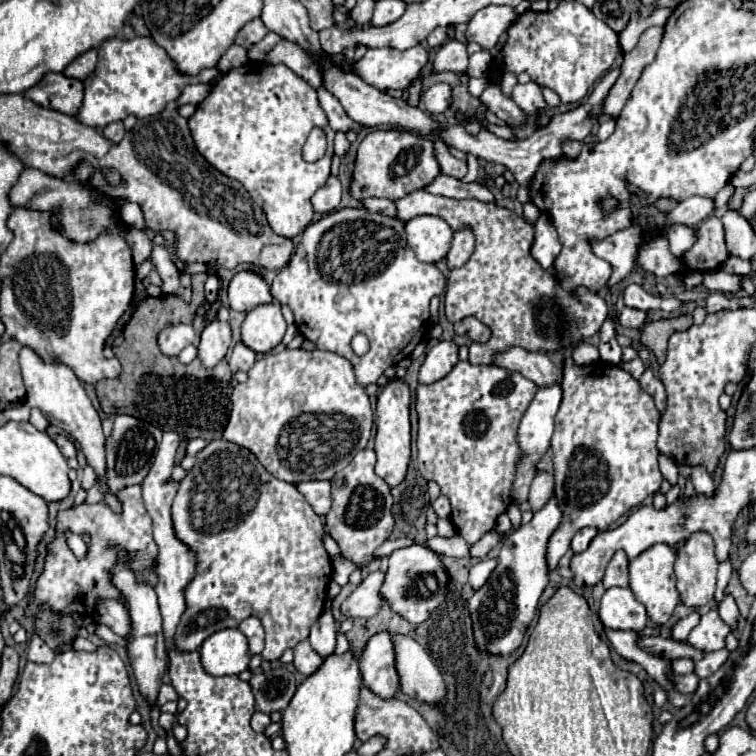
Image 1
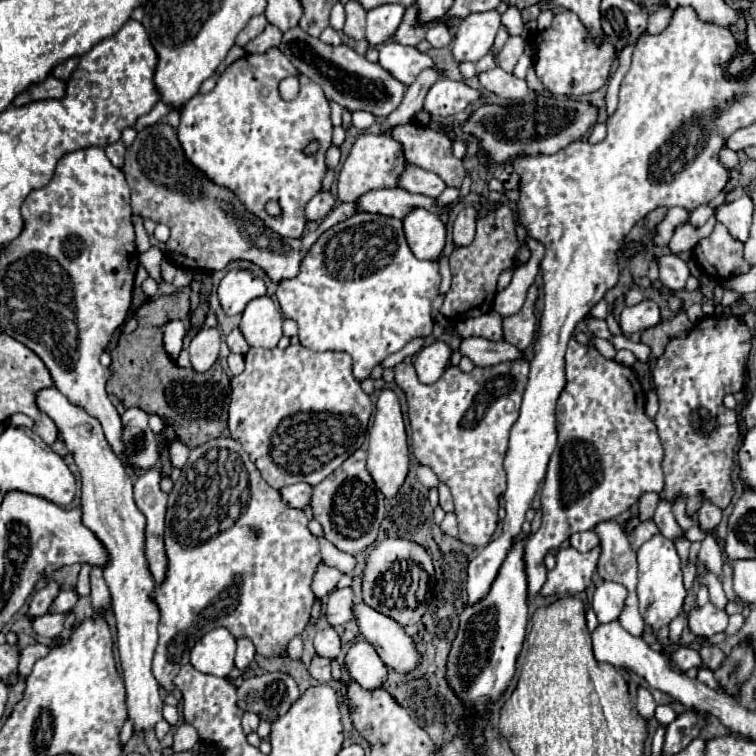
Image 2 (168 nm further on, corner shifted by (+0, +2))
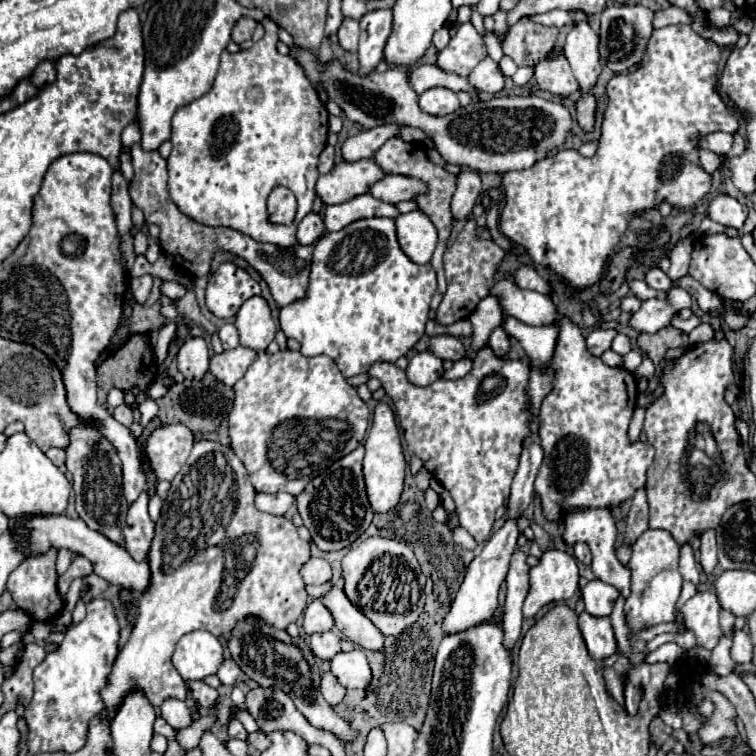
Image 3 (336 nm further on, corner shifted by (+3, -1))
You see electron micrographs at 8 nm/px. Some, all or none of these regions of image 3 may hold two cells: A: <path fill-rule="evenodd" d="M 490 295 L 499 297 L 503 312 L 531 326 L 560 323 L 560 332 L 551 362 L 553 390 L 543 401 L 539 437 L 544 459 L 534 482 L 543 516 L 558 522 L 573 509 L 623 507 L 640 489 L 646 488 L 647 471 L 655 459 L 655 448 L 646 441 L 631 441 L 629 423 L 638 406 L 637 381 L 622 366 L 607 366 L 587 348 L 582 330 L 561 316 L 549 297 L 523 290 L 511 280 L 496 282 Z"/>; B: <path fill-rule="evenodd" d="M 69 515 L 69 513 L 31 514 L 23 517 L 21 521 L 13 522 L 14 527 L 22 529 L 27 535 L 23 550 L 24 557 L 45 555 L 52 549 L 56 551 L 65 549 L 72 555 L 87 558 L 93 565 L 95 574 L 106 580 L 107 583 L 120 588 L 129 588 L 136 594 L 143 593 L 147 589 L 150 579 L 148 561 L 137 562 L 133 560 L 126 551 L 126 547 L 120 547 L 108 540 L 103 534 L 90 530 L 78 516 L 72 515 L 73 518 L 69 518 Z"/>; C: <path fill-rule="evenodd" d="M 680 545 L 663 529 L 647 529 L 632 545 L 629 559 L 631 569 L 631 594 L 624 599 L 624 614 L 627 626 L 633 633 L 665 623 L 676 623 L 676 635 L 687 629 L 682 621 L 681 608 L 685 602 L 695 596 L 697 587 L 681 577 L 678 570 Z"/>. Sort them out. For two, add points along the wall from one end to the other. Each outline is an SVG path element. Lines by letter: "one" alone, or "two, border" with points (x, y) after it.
A: one
B: one
C: two, border (683, 579), (676, 601), (676, 615), (681, 620)

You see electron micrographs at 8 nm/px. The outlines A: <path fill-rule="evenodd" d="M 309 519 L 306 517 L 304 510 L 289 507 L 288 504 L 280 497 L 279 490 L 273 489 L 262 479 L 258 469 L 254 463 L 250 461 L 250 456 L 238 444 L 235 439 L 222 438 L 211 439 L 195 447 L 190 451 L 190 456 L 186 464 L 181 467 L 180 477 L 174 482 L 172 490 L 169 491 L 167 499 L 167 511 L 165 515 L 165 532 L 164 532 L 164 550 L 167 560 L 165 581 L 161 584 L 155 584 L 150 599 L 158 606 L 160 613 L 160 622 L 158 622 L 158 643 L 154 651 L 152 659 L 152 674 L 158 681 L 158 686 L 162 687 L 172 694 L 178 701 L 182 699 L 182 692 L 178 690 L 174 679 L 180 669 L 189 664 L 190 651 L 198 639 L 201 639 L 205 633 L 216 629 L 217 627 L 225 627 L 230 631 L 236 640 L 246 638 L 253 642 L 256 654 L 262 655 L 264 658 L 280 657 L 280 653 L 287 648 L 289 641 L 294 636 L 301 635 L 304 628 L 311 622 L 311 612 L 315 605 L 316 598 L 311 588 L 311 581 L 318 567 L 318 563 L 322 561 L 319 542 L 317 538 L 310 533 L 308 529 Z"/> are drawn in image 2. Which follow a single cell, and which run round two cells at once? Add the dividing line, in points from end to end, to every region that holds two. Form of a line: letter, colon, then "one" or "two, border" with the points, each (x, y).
A: one

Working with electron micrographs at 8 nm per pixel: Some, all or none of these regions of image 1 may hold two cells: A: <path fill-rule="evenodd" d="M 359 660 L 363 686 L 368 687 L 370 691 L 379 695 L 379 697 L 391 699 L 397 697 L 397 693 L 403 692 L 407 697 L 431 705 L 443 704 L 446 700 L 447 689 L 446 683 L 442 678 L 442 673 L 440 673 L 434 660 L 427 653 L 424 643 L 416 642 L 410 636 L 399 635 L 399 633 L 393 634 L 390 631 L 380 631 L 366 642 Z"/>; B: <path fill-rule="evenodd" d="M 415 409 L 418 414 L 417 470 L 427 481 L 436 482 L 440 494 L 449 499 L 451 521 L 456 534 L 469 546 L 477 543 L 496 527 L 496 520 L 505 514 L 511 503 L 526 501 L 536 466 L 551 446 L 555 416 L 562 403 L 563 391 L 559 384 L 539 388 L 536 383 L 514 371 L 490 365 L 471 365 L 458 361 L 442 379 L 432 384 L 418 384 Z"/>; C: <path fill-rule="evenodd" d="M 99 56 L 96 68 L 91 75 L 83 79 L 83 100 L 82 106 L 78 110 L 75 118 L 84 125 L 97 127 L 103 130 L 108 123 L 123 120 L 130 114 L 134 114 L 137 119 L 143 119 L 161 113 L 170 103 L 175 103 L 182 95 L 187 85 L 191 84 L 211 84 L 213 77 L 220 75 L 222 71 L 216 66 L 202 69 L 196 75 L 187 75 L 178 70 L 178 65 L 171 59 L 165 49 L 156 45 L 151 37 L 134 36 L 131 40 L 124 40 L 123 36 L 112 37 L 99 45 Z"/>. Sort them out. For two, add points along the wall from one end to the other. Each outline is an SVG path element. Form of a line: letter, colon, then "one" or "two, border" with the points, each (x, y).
A: two, border (392, 633), (395, 669), (401, 691)
B: two, border (538, 387), (518, 423), (517, 445), (522, 455), (516, 465), (511, 490), (513, 502)
C: one

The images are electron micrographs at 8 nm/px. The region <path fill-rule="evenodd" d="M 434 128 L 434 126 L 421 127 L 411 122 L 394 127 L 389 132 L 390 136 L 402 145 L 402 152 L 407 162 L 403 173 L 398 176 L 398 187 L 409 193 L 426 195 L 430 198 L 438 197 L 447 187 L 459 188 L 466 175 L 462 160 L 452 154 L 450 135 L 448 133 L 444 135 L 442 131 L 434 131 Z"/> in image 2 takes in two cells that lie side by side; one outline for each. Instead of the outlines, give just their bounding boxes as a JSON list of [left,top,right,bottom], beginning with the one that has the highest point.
[[389,122,466,188],[398,164,447,198]]

